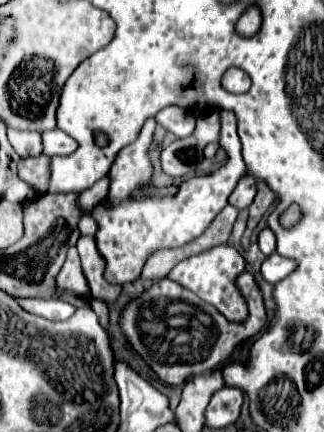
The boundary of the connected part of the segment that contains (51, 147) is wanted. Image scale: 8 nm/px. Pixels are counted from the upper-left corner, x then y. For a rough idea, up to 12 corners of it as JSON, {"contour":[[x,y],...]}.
{"contour":[[59,128],[43,132],[45,156],[71,154],[79,146]]}

